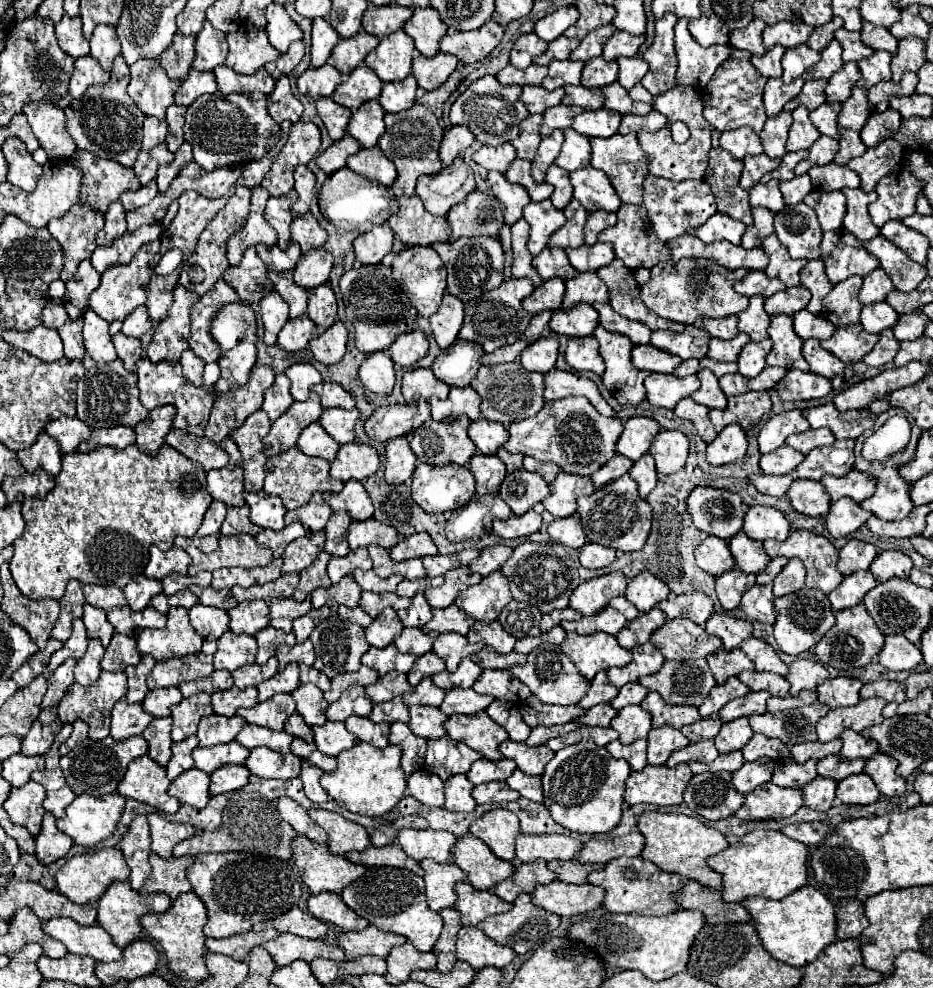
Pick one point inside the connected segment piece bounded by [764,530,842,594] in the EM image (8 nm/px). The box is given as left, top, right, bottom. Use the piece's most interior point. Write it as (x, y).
(819, 557)

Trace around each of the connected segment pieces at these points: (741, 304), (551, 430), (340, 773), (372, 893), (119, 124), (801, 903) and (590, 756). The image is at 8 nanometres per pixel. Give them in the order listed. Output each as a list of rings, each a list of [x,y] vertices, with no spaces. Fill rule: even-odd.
[[[680,260],[680,264],[658,264],[650,272],[650,280],[640,288],[640,298],[662,318],[692,324],[696,318],[724,318],[740,314],[748,306],[748,296],[736,294],[734,290],[734,282],[748,274],[744,268],[728,270],[720,264],[704,264],[704,260]]]
[[[562,398],[546,402],[536,416],[510,424],[508,432],[510,440],[504,444],[508,452],[522,452],[536,460],[550,460],[560,464],[562,472],[592,476],[616,454],[614,444],[620,438],[622,422],[618,418],[598,414],[596,408],[584,398]]]
[[[356,742],[352,748],[338,754],[338,768],[320,778],[320,784],[332,800],[338,802],[342,810],[362,814],[362,816],[384,816],[390,812],[404,796],[406,774],[400,764],[402,750],[388,744],[386,748],[374,748],[366,742]]]
[[[368,868],[364,876],[348,884],[340,898],[358,916],[384,932],[394,932],[408,938],[420,952],[430,952],[442,932],[442,920],[438,912],[432,912],[424,900],[424,880],[414,872],[400,868]],[[406,928],[406,930],[404,930]]]
[[[116,56],[108,84],[96,84],[92,88],[88,88],[84,92],[84,96],[72,100],[64,108],[64,114],[66,114],[66,130],[74,138],[78,150],[86,150],[86,152],[96,154],[98,158],[116,160],[116,162],[132,168],[134,160],[142,148],[142,122],[146,116],[136,108],[136,104],[128,96],[128,92],[126,92],[128,82],[130,82],[128,64],[124,62],[122,56]],[[100,98],[104,100],[104,102],[100,102],[102,112],[96,112],[98,102],[94,102],[94,100],[100,100]]]
[[[802,886],[788,894],[782,900],[770,900],[770,898],[746,898],[742,906],[750,912],[752,922],[756,926],[756,932],[762,940],[762,946],[780,962],[786,962],[790,966],[804,968],[816,956],[836,940],[836,912],[832,902],[816,888]]]
[[[592,740],[566,746],[554,754],[542,774],[544,806],[550,810],[554,822],[570,832],[598,834],[594,830],[614,830],[622,816],[624,788],[630,772],[626,760],[616,760]]]

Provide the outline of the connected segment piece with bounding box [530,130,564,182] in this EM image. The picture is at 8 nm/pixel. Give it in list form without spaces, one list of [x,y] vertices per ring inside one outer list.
[[[556,130],[550,136],[542,138],[542,142],[538,146],[538,154],[532,160],[532,170],[530,170],[530,174],[532,174],[532,178],[536,182],[544,182],[544,172],[556,160],[556,156],[558,156],[558,152],[562,148],[562,142],[564,142],[562,130]]]

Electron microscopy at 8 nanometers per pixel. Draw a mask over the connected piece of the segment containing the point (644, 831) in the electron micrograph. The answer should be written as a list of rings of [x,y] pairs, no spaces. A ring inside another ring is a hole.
[[[644,812],[636,822],[638,832],[644,836],[646,844],[642,850],[642,858],[654,862],[660,870],[670,874],[680,874],[684,878],[696,880],[702,886],[710,886],[720,890],[720,876],[712,872],[706,864],[706,858],[718,854],[728,848],[728,840],[714,828],[708,828],[698,818],[682,816],[682,814],[662,814],[662,812]]]

